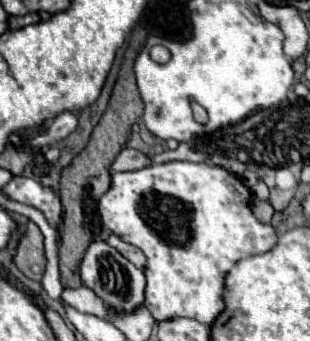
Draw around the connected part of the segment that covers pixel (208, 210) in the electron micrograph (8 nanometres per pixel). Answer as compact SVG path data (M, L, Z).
M169 161L139 171L113 173L111 187L99 199L99 215L107 229L145 253L145 305L155 321L189 317L211 325L225 309L225 277L231 267L243 257L267 253L277 245L275 229L269 223L261 223L251 211L249 185L219 165Z

